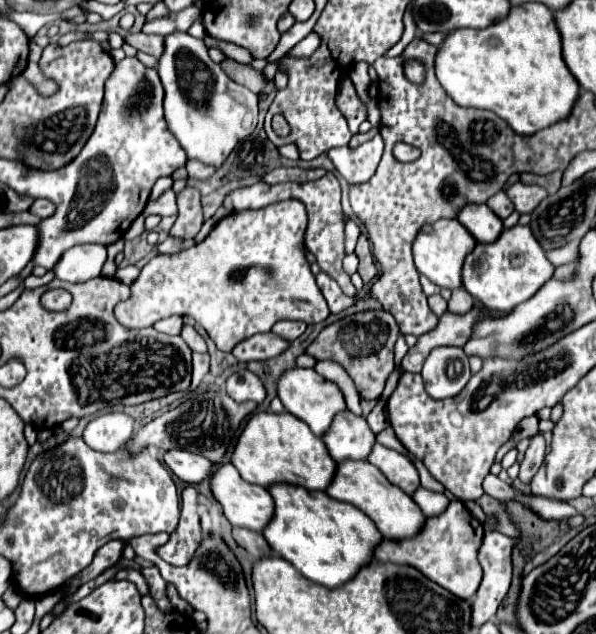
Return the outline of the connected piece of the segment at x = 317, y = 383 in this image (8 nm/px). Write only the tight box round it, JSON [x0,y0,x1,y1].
[277,367,347,437]

